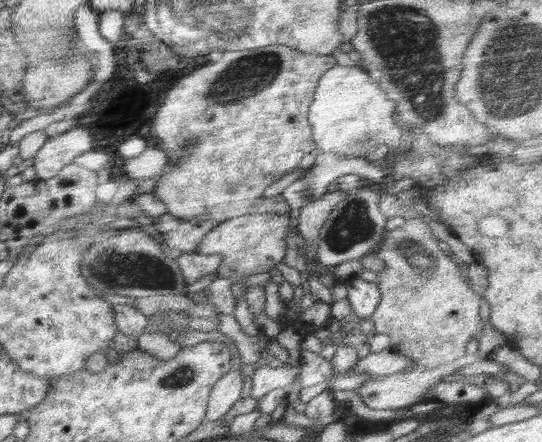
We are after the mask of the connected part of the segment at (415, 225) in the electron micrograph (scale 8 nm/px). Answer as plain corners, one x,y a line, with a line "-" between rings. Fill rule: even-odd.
410,216
406,220
402,226
386,231
380,246
373,252
385,262
385,269
377,273
381,297
370,320
374,323
376,333
389,335
391,348
411,359
415,367
435,369
466,356
467,344
482,335
485,325
479,314
481,295
469,287
465,272
459,269
456,260
439,248
439,239
431,232
429,221
422,216

